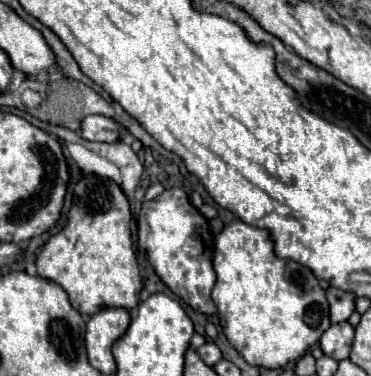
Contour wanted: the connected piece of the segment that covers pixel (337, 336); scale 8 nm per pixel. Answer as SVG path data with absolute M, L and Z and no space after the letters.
M349 322L333 324L329 330L323 332L321 336L321 348L325 356L331 356L335 360L345 360L349 358L351 344L355 338L355 328Z

